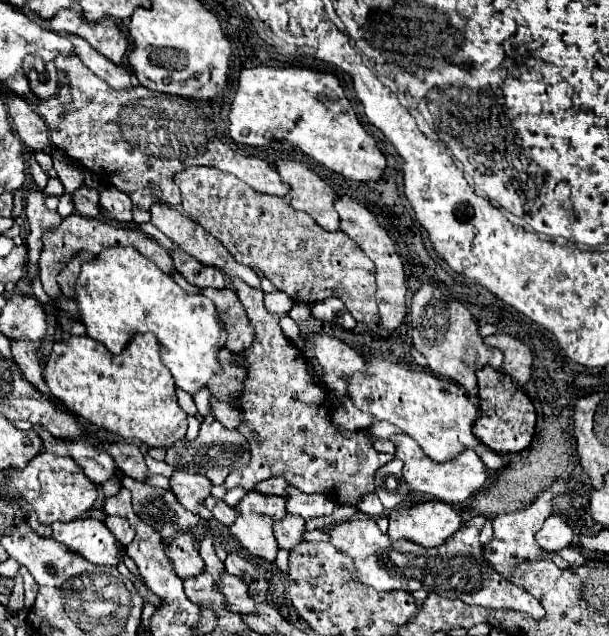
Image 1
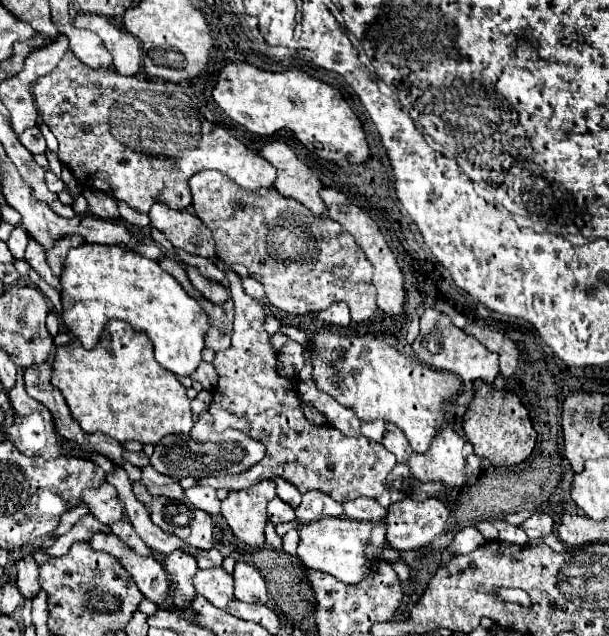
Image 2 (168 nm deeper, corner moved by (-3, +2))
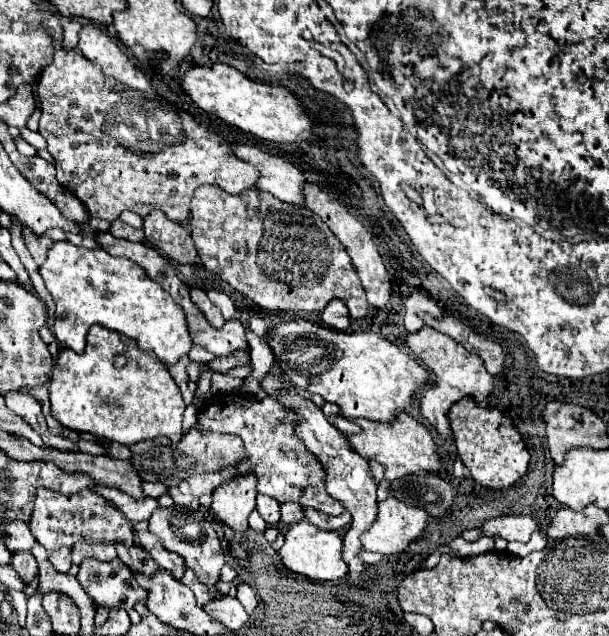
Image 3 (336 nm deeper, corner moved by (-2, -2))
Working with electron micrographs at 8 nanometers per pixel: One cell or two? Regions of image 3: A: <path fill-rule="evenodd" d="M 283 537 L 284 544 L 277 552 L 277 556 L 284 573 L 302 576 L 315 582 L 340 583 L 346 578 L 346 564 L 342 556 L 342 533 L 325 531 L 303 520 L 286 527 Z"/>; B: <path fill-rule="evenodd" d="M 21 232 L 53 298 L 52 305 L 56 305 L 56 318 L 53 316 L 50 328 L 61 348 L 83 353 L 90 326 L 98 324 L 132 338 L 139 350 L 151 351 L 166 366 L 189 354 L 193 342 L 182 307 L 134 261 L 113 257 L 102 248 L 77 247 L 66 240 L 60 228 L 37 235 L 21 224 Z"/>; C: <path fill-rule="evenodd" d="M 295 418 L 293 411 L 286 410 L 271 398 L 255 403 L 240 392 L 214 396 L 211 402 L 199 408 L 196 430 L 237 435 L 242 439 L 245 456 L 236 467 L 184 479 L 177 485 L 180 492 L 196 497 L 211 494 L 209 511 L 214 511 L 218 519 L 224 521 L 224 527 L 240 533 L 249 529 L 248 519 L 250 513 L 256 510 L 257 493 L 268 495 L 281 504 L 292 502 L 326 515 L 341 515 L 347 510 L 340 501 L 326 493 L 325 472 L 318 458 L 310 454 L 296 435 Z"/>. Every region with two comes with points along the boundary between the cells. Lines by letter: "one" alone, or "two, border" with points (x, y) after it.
A: one
B: two, border (65, 240), (55, 241), (47, 250), (46, 256), (39, 266)
C: two, border (257, 492), (253, 473), (246, 471), (233, 475), (227, 481), (221, 482), (211, 493)

